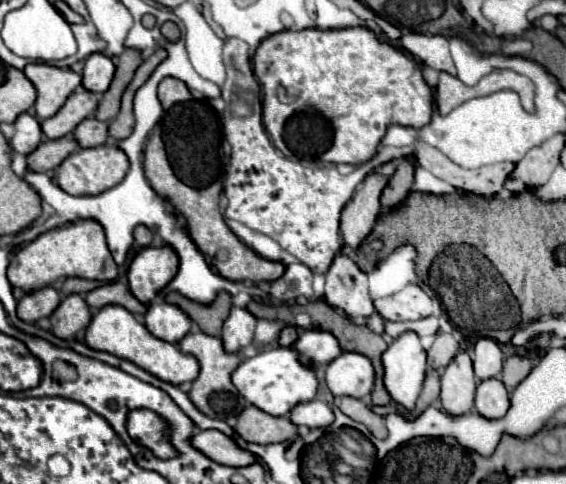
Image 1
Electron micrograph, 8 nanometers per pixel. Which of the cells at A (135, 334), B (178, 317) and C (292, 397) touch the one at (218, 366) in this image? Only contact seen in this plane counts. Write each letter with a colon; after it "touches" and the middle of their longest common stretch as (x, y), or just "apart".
A: touches (194, 358)
B: touches (183, 336)
C: touches (237, 387)

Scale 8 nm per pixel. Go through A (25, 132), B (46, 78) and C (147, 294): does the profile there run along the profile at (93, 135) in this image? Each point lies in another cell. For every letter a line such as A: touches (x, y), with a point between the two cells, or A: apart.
A: apart
B: apart
C: apart

